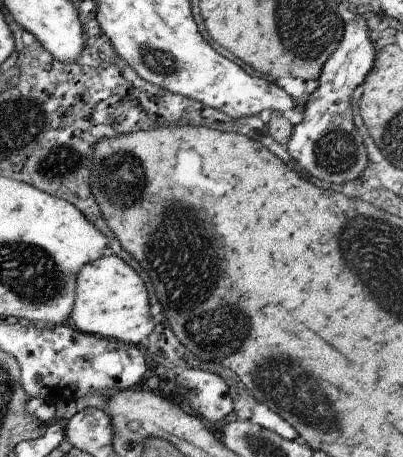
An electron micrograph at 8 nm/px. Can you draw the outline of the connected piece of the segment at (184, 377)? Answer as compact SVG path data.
M185 368L177 377L180 394L203 417L205 423L217 423L233 411L227 383L221 376L197 368Z

